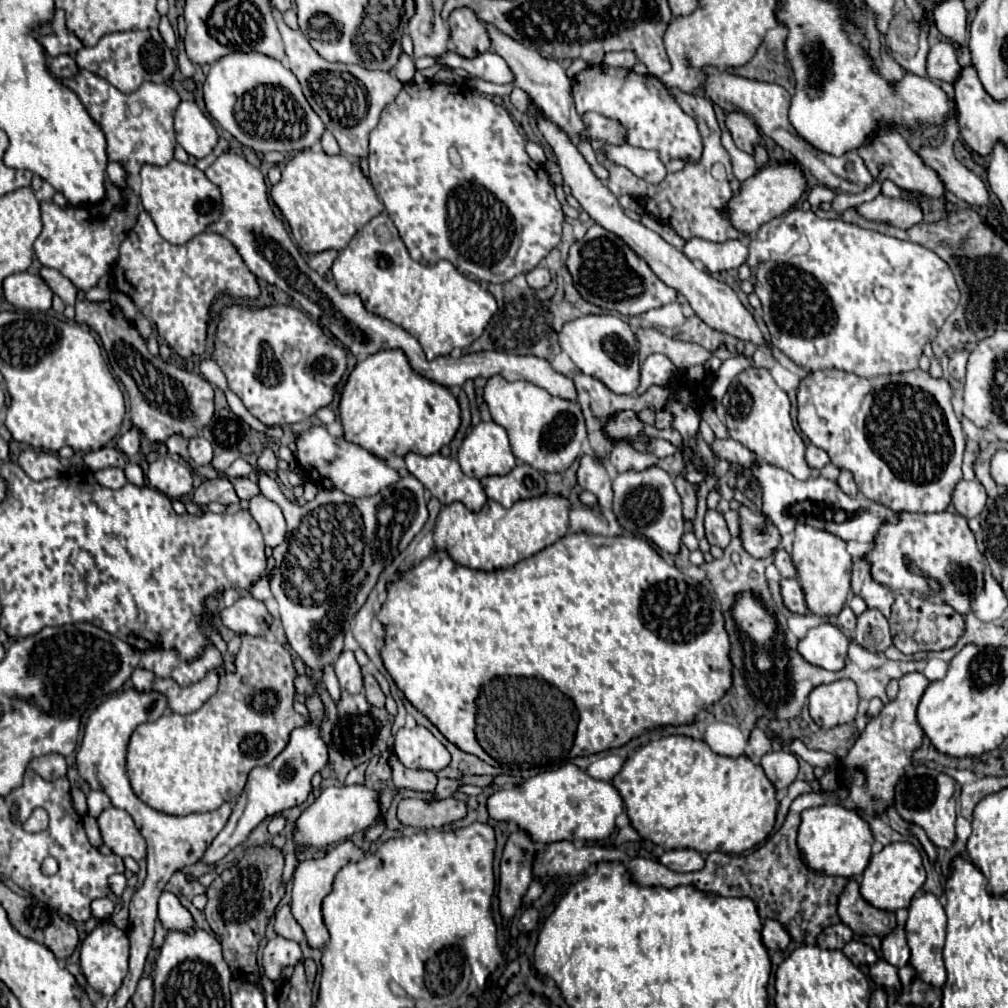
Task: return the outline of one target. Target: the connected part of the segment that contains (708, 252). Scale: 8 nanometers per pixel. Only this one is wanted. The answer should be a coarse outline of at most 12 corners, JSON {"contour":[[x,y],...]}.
{"contour":[[692,238],[684,246],[688,258],[710,272],[740,268],[748,248],[740,240],[716,244]]}

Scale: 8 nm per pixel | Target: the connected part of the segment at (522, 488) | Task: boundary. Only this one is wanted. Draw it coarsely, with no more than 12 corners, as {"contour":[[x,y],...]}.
{"contour":[[518,464],[510,474],[486,476],[486,496],[510,508],[546,492],[542,472]]}

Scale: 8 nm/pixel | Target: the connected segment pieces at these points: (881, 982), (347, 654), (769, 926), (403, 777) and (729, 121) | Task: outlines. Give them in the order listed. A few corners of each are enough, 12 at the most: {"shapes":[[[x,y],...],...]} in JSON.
{"shapes":[[[884,958],[870,966],[876,986],[894,990],[900,986],[898,968]],[[350,650],[334,662],[342,690],[362,690],[360,666]],[[766,920],[762,942],[770,950],[784,950],[790,934],[778,920]],[[390,756],[398,790],[434,794],[438,776],[410,770]],[[742,112],[726,116],[734,144],[746,154],[764,146],[758,126]]]}

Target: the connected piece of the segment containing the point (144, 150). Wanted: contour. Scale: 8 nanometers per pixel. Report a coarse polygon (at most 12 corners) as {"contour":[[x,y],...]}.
{"contour":[[78,70],[62,80],[102,126],[108,160],[138,190],[144,164],[174,160],[168,84],[124,94]]}

